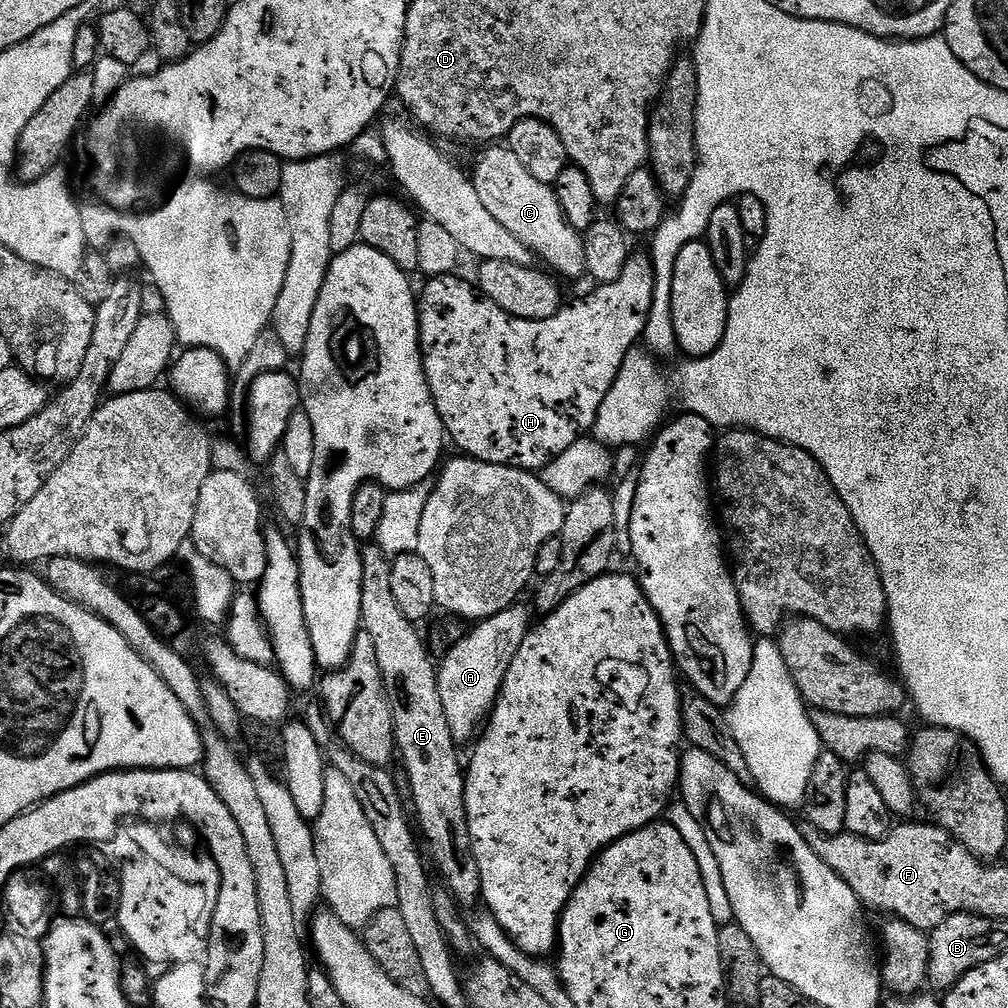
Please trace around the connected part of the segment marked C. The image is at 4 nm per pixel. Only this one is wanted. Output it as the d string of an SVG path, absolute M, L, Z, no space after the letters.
M492 146L480 156L476 164L476 173L471 173L472 185L476 187L478 198L482 198L482 206L514 234L521 242L536 253L541 261L545 260L553 273L561 272L568 280L576 280L585 275L584 242L579 231L568 224L567 218L559 205L555 187L538 182L522 162L518 162L518 154L511 152L506 146Z

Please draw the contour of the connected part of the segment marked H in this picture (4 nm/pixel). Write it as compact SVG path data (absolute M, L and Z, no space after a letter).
M636 254L629 255L626 266L622 270L622 278L618 278L609 284L599 285L595 290L589 294L585 300L576 300L572 305L561 307L560 312L556 316L551 316L545 320L527 320L526 318L514 318L510 314L506 314L506 310L499 308L492 300L488 300L475 287L472 288L464 280L459 280L459 275L453 274L450 276L433 276L427 281L428 285L424 288L424 293L421 291L418 296L418 311L420 313L420 351L424 353L424 373L428 379L428 385L432 391L434 398L434 406L438 410L438 414L444 423L444 430L449 441L452 440L460 447L459 451L463 455L482 462L490 462L491 464L501 464L502 466L510 466L511 468L523 468L525 472L533 474L539 473L547 464L554 458L558 458L558 454L562 454L570 446L574 446L574 442L581 439L585 434L591 433L596 427L596 419L598 418L598 410L602 410L602 402L606 402L606 394L610 394L610 386L614 386L614 378L618 378L618 370L622 370L622 362L626 358L626 354L631 348L637 347L641 343L644 331L646 330L646 322L650 318L650 306L654 302L654 266L652 265L651 255L644 254L644 256L636 256Z

